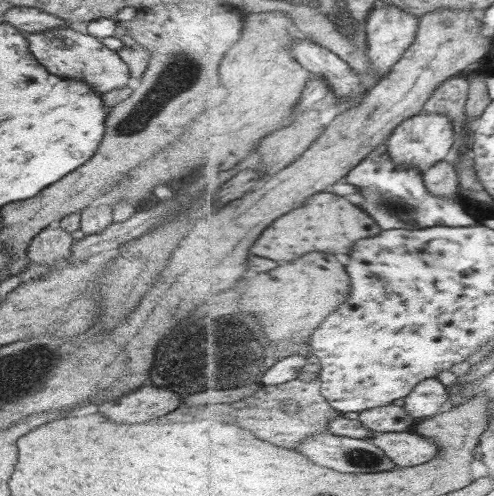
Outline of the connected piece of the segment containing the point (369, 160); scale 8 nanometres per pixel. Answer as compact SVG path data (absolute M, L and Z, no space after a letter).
M388 144L378 147L372 155L362 158L345 179L365 197L365 210L385 231L415 230L430 226L476 226L478 220L468 214L464 202L436 196L427 185L425 172L414 165L395 163Z

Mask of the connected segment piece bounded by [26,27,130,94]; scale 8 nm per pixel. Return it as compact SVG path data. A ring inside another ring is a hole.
M56 27L38 34L26 34L26 40L30 40L30 52L38 62L42 62L42 66L48 68L50 74L86 80L100 94L127 86L130 76L128 65L118 56L117 51L108 49L94 36L82 34L70 27Z

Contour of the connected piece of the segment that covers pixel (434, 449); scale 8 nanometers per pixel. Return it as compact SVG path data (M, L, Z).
M414 431L376 432L372 440L383 448L400 468L429 463L441 454L439 444Z

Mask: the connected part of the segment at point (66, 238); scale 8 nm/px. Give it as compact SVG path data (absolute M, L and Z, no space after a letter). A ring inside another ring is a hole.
M51 225L38 233L27 248L29 264L54 266L70 258L72 235L62 228Z

